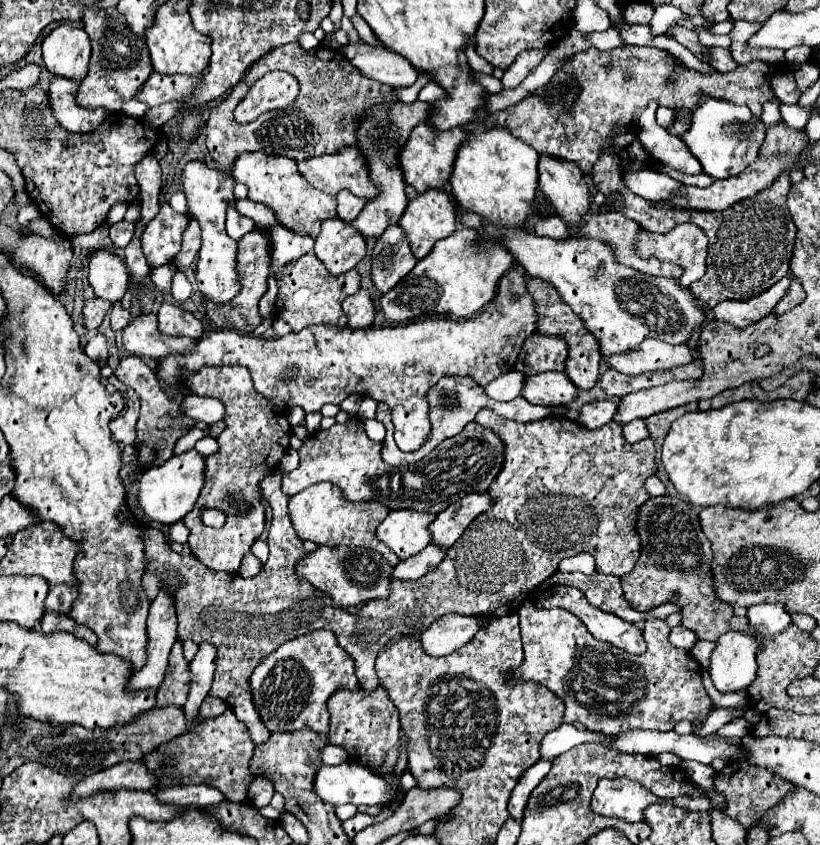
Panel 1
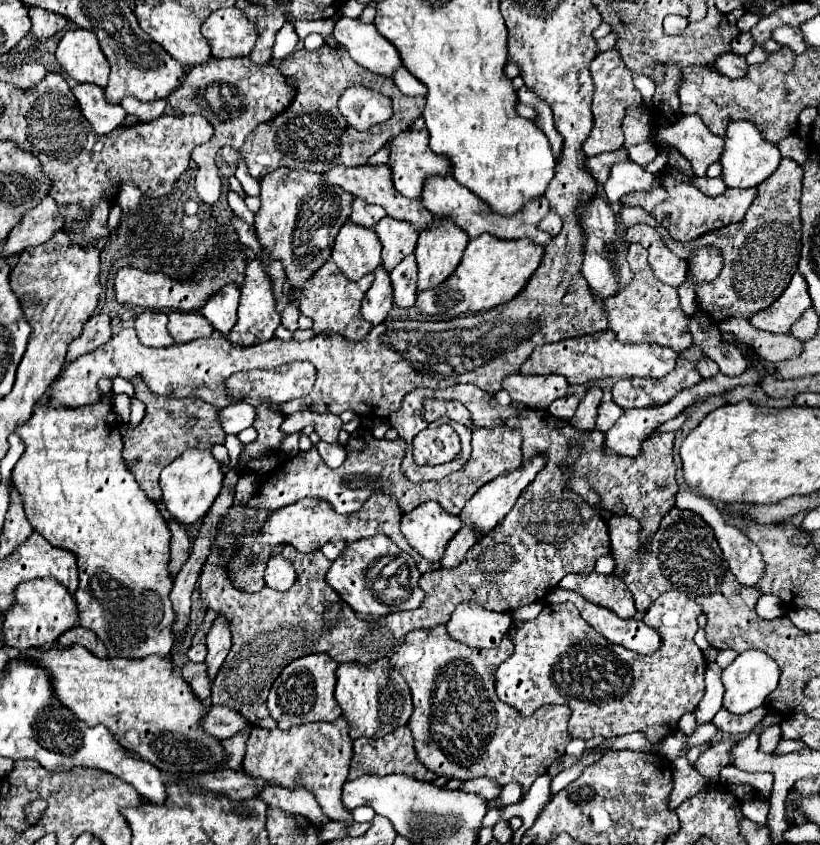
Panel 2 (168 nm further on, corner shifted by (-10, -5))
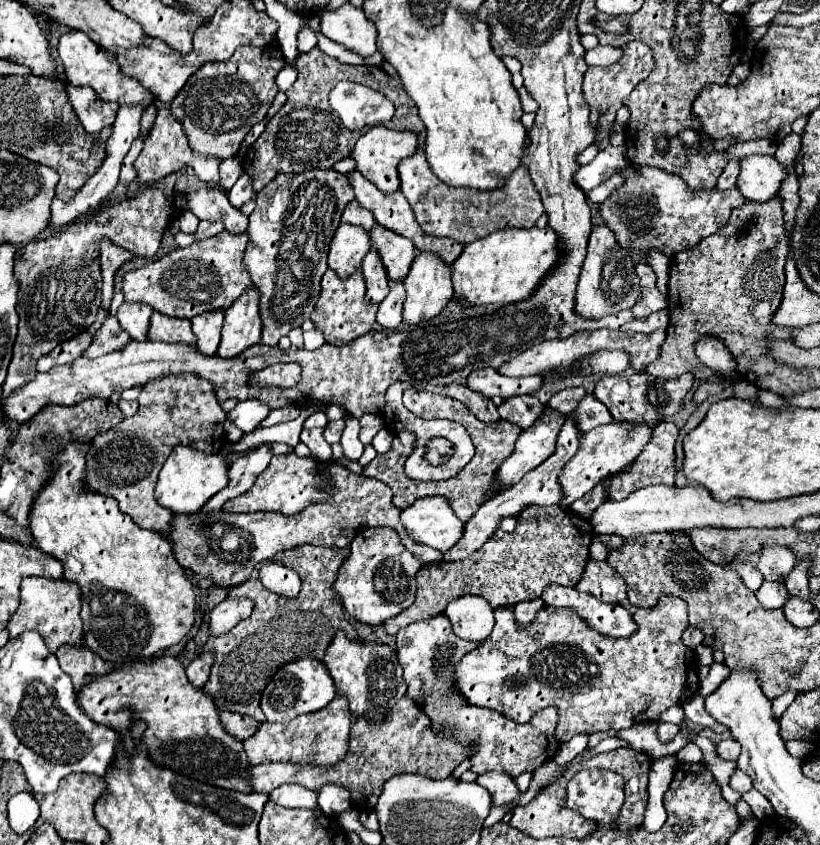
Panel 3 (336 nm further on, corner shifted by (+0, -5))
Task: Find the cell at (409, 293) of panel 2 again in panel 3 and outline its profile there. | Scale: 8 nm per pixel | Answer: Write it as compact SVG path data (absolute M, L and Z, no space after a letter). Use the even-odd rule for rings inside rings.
M390 280L388 286L390 286L390 292L378 308L376 322L386 330L396 330L402 322L402 304L406 298L406 290L402 280Z

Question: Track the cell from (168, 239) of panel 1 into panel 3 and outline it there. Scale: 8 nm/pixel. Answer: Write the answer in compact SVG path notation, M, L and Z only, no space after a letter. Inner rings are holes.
M184 210L180 216L178 216L179 227L184 234L192 234L194 230L196 230L196 226L198 226L198 218L190 212L190 210Z

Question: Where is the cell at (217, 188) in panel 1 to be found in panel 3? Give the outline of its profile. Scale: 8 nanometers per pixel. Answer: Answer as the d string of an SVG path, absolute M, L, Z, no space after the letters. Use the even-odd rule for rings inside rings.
M210 310L192 318L194 334L198 338L196 346L202 354L216 354L220 342L220 330L224 322L224 310Z

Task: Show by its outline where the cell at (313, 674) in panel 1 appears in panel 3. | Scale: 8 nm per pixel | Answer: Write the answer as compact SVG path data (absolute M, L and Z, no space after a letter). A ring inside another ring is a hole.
M302 658L302 660L282 666L272 676L266 690L262 692L260 708L266 714L268 722L288 724L292 718L296 718L300 714L310 714L310 712L318 712L318 710L326 708L334 698L336 698L336 688L334 688L334 682L332 682L326 666L320 660Z

